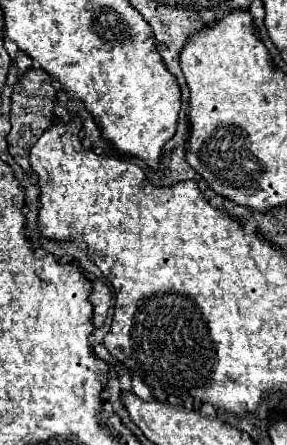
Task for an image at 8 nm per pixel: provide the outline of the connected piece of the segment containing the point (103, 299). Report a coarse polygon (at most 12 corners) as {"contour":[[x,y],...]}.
{"contour":[[93,284],[93,326],[101,328],[111,304],[109,288]]}

